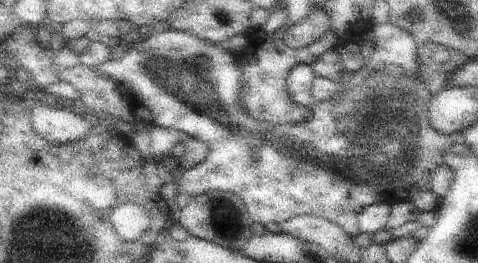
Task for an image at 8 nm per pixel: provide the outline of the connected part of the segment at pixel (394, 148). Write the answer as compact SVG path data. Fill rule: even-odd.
M385 23L385 25L375 25L373 27L373 37L375 37L375 45L373 47L375 53L371 53L363 68L353 74L349 81L342 83L342 93L339 93L336 97L331 97L330 101L318 102L317 106L312 109L311 117L303 123L297 123L297 125L281 125L269 123L269 121L255 121L247 113L247 109L243 105L244 76L242 69L237 63L237 58L221 46L208 40L200 39L190 32L177 30L169 30L163 33L152 32L148 39L129 49L123 59L116 60L111 58L106 63L103 63L97 68L97 73L109 75L111 80L115 81L121 97L125 99L125 103L129 105L129 109L131 109L131 113L137 121L149 127L159 126L178 130L207 143L209 154L203 163L195 165L195 168L192 169L179 168L176 173L177 183L179 184L179 196L174 207L175 212L183 210L183 207L187 207L189 200L197 197L197 195L205 194L207 191L223 191L224 193L235 193L243 201L251 220L261 223L261 225L281 224L287 221L287 219L291 219L291 217L311 215L337 223L337 225L347 231L349 236L358 236L362 232L359 229L359 221L357 219L359 213L365 207L377 202L386 202L393 206L398 202L413 200L417 193L421 193L425 189L430 191L435 171L442 165L445 153L454 145L453 139L449 135L441 134L429 123L429 101L433 99L434 95L431 95L429 87L425 87L425 83L417 77L419 53L417 53L417 44L415 39L413 39L413 35L409 31L393 25L393 23Z

